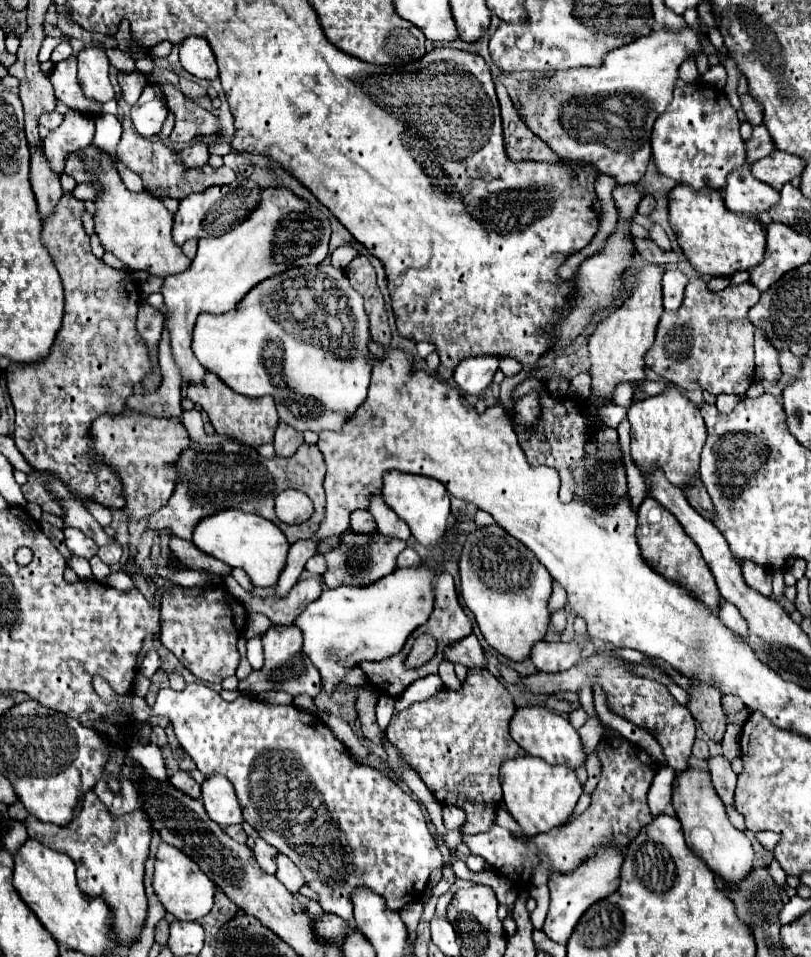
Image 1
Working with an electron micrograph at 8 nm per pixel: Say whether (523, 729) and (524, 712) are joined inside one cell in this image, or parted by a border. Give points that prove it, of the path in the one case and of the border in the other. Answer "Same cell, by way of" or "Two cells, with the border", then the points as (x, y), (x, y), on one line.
Same cell, by way of (520, 720)

